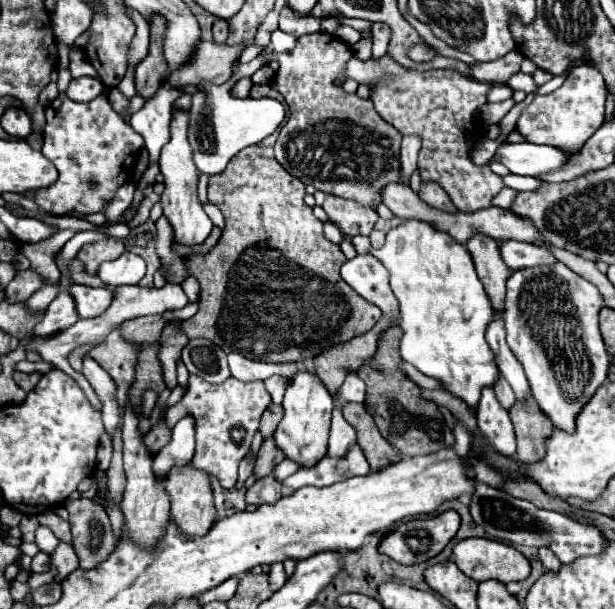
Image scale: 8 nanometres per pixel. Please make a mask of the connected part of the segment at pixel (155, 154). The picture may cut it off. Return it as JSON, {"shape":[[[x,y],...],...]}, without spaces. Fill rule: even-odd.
{"shape":[[[160,89],[144,107],[130,117],[130,127],[144,137],[144,147],[148,149],[149,164],[159,160],[160,149],[170,141],[170,121],[172,103],[182,93],[178,89]]]}

